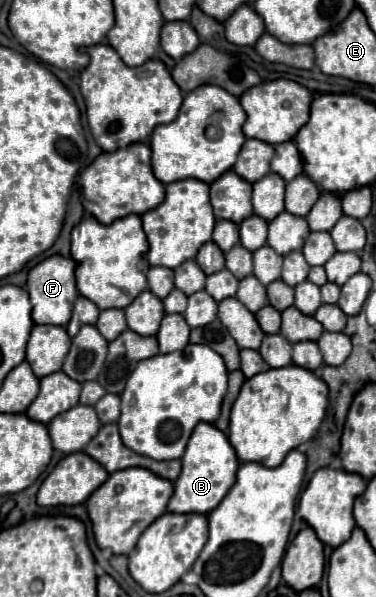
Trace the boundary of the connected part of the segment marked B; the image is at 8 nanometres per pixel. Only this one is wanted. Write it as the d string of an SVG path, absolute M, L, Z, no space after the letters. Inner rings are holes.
M199 423L187 443L187 451L183 455L183 471L175 481L175 493L167 505L169 513L211 513L225 493L235 483L235 475L239 469L239 459L235 449L229 445L229 439L223 431L219 431L211 423Z

